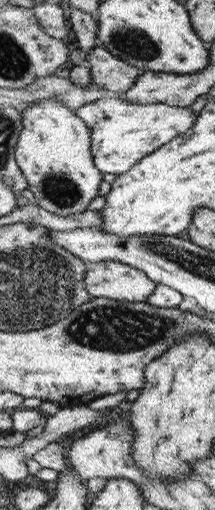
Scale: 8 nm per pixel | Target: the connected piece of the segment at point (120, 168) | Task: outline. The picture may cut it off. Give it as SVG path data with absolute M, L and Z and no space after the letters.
M119 96L87 103L75 110L90 128L94 163L106 174L123 175L131 167L141 162L144 156L157 151L179 135L193 128L197 113L188 107L175 107L167 104L129 104Z

